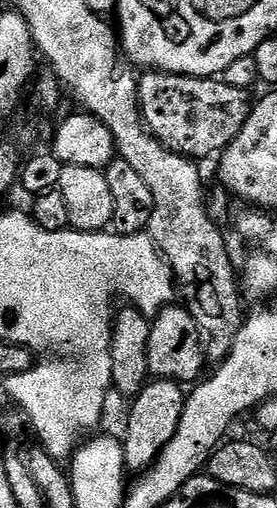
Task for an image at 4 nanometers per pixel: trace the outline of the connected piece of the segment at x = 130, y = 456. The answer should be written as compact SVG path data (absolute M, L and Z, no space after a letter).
M153 379L132 398L130 405L133 406L129 409L129 422L125 425L125 437L123 436L125 467L130 474L141 475L149 470L157 462L169 440L177 434L187 396L186 390L181 389L184 388L172 379Z

